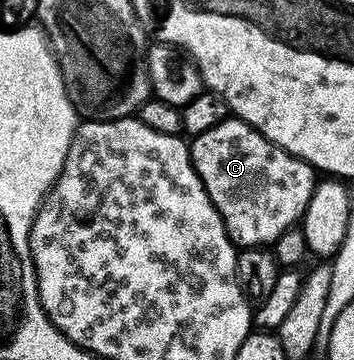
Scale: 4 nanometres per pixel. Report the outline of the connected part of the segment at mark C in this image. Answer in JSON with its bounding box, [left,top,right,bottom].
[189,116,319,248]

